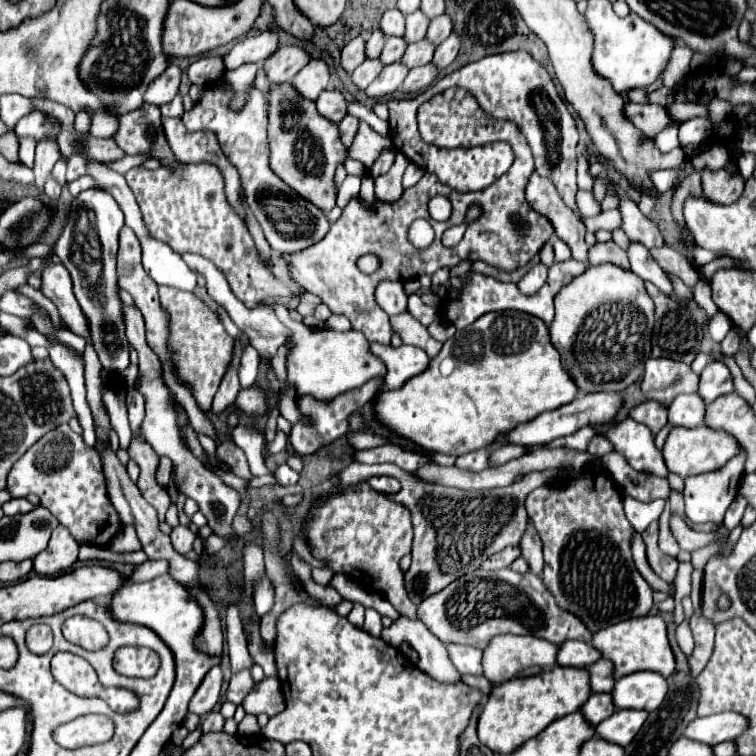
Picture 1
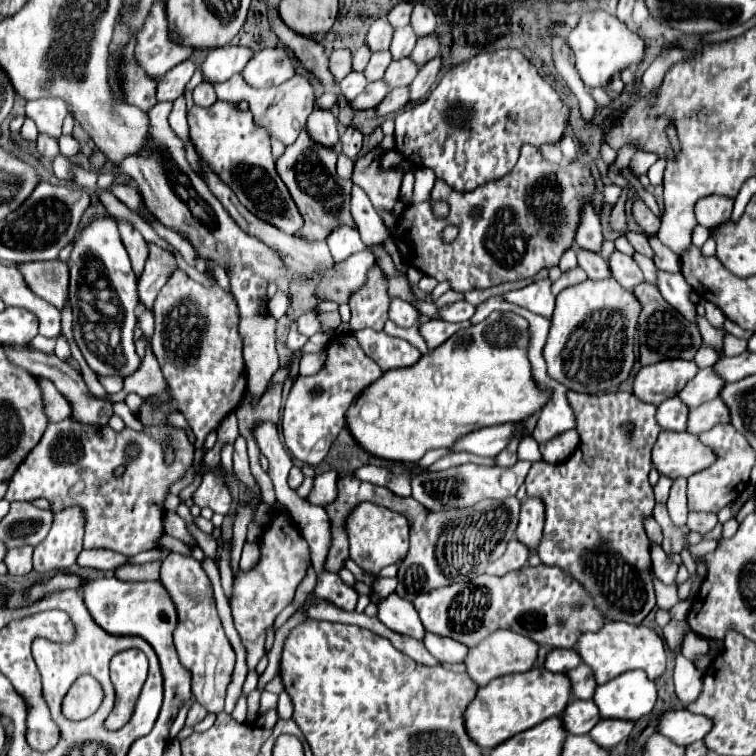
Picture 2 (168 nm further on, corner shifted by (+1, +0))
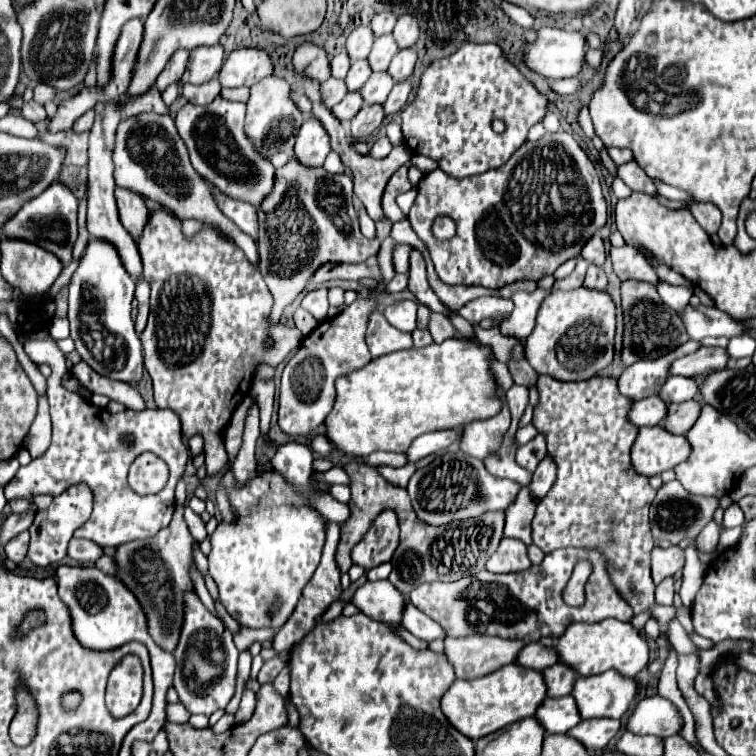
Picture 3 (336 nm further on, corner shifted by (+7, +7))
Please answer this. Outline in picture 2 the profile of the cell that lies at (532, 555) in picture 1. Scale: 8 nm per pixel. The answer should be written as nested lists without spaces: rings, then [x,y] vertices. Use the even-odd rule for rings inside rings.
[[[525,499],[521,503],[521,521],[517,527],[517,539],[523,545],[527,545],[531,551],[539,547],[543,521],[545,521],[545,511],[541,499]]]

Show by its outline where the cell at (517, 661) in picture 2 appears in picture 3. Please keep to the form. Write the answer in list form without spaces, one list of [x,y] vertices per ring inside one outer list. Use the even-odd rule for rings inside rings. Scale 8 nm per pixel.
[[[471,634],[463,638],[445,638],[445,656],[463,680],[481,678],[511,664],[525,644],[497,636]]]

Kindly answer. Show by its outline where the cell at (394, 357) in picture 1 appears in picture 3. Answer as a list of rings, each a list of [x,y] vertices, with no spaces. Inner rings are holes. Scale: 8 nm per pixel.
[[[381,312],[373,314],[369,320],[369,328],[367,328],[367,346],[371,350],[371,356],[383,356],[383,354],[391,354],[397,350],[405,350],[413,346],[411,334],[409,332],[401,332],[397,328],[393,328],[385,316]]]

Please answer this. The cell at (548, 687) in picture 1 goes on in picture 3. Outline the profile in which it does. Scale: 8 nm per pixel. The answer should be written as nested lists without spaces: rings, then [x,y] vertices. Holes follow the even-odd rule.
[[[509,664],[483,678],[455,680],[441,698],[441,710],[453,728],[457,728],[469,740],[479,740],[485,734],[497,732],[521,718],[533,716],[545,696],[547,686],[541,672]]]

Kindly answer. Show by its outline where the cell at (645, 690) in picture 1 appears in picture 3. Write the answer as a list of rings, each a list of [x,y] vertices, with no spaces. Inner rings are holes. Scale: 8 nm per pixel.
[[[615,670],[597,676],[579,676],[571,696],[577,700],[581,718],[621,718],[637,694],[635,680]]]

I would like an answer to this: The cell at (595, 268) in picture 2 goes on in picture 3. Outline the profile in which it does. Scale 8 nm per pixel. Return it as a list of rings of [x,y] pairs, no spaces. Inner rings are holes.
[[[589,266],[587,270],[587,276],[585,276],[585,282],[583,282],[583,288],[593,288],[593,290],[605,290],[607,288],[607,276],[603,272],[603,268],[599,266]]]

